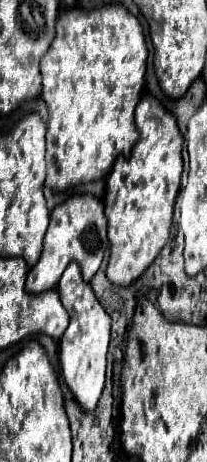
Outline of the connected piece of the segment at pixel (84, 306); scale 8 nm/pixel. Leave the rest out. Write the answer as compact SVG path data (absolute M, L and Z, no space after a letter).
M71 262L61 280L57 282L57 290L61 294L61 302L65 310L69 312L69 328L59 340L59 364L61 364L61 376L71 388L75 400L83 410L95 408L99 402L99 396L105 386L105 364L107 364L107 350L109 350L109 330L111 330L111 318L99 304L91 284L87 284L81 278L79 266Z

